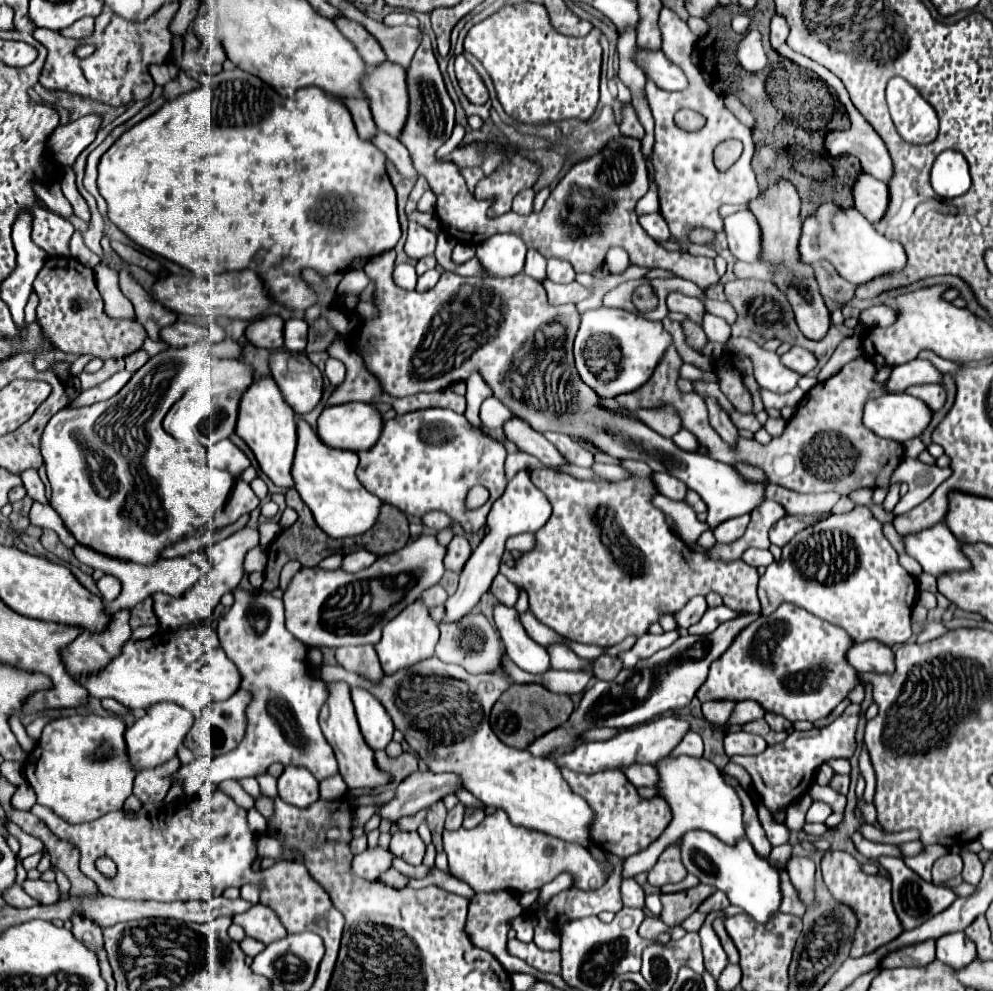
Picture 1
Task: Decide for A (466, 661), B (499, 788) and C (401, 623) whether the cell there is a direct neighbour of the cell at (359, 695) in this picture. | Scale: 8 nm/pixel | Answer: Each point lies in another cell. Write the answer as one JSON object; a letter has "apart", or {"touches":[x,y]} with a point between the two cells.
{"A":"apart","B":{"touches":[378,701]},"C":"apart"}

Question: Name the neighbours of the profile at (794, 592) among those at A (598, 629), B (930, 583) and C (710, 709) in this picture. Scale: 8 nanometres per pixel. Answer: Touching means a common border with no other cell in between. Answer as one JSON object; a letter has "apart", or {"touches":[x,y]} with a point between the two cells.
{"A":{"touches":[758,596]},"B":{"touches":[917,584]},"C":"apart"}

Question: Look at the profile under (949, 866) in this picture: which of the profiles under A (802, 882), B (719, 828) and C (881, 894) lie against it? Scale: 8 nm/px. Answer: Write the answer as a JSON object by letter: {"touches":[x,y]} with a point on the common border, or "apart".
{"A":"apart","B":"apart","C":"apart"}

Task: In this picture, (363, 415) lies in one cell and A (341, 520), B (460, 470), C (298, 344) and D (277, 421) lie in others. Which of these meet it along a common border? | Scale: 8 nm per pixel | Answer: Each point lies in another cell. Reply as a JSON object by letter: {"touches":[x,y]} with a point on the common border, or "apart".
{"A":{"touches":[330,445]},"B":{"touches":[374,442]},"C":"apart","D":"apart"}

